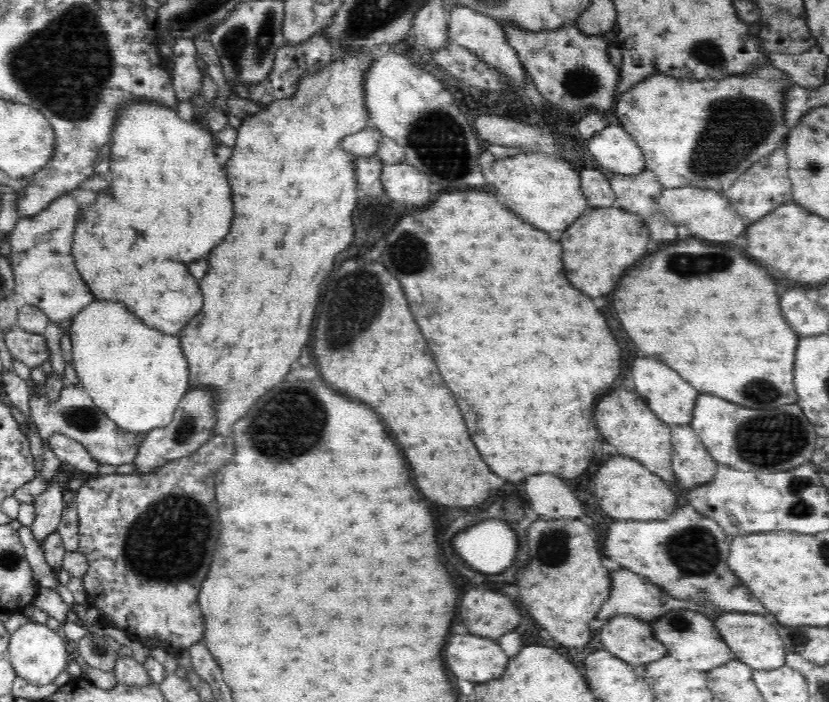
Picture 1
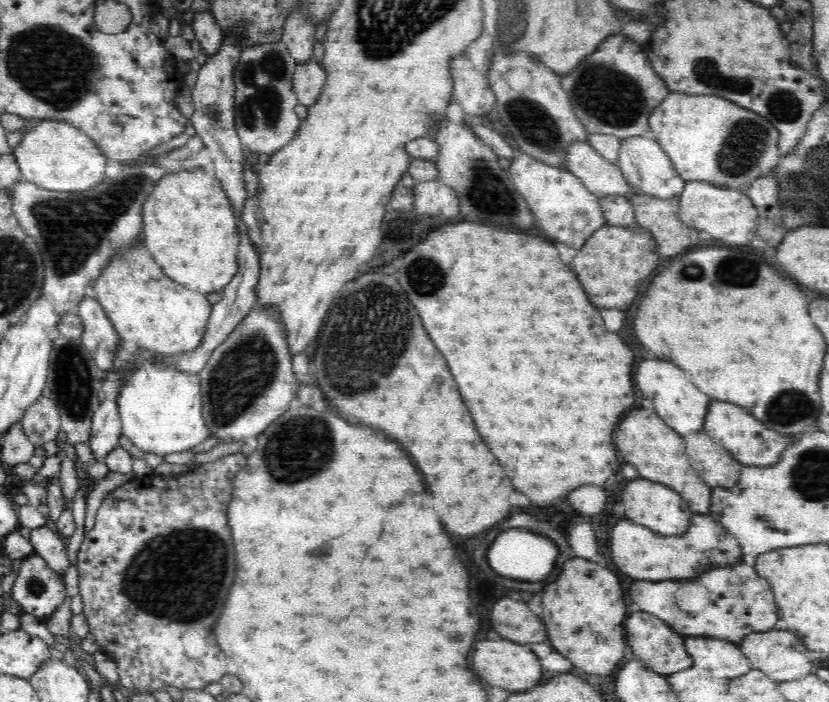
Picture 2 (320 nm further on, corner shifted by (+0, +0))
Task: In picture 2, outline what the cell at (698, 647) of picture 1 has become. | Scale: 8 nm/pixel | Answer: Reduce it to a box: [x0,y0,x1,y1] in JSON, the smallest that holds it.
[683,636,753,680]

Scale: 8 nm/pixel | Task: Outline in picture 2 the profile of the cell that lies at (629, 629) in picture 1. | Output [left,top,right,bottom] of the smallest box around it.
[623,612,693,676]

